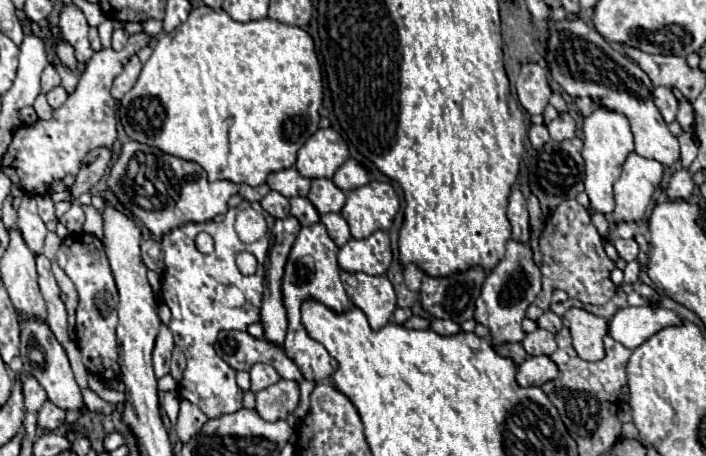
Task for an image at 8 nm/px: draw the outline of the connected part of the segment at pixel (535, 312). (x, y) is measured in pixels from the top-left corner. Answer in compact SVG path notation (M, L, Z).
M575 199L563 201L547 219L539 239L539 249L543 253L543 265L541 265L543 291L529 305L527 311L529 319L537 319L543 313L543 309L549 307L551 289L563 289L569 298L593 305L603 305L615 295L615 285L610 277L611 270L615 269L615 263L605 255L603 239L597 233L595 225L591 223L589 213Z

